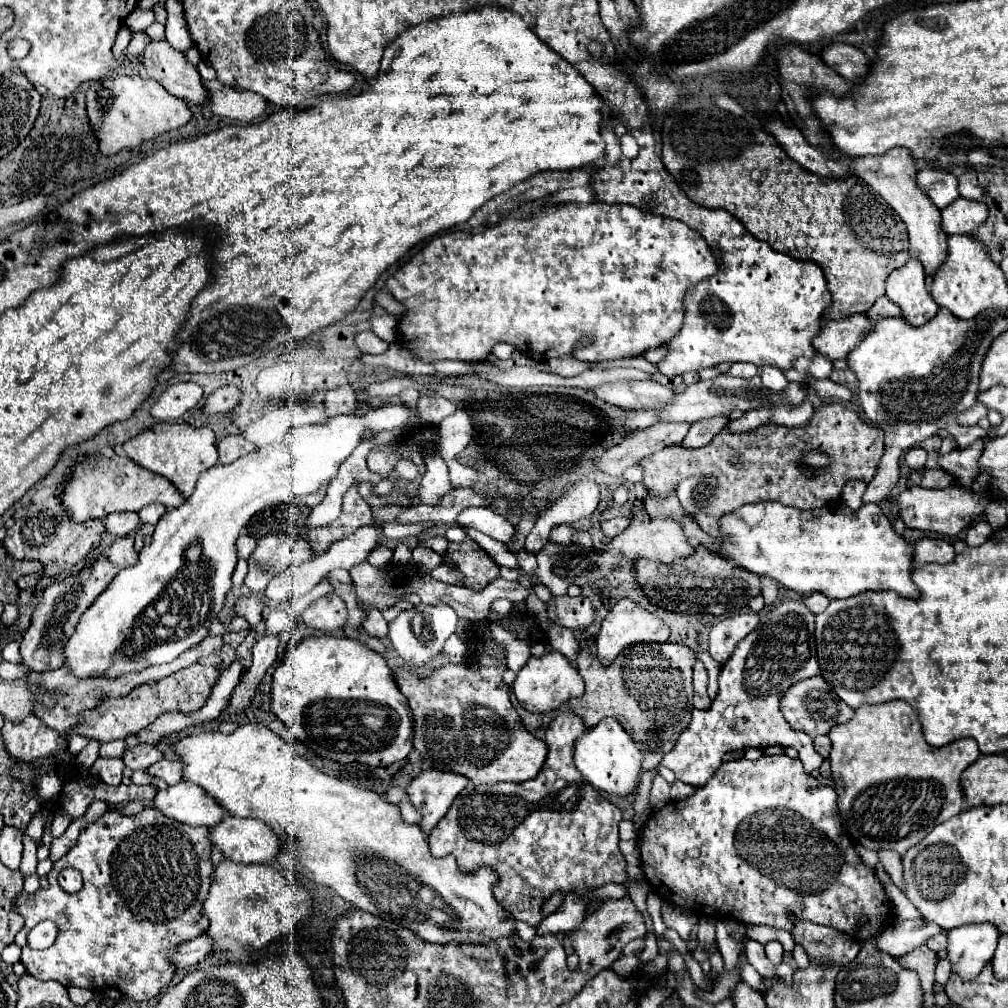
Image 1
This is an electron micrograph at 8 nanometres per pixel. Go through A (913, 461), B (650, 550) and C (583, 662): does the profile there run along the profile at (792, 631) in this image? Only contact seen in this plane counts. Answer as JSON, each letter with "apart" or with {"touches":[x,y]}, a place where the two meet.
{"A":"apart","B":"apart","C":{"touches":[678,736]}}

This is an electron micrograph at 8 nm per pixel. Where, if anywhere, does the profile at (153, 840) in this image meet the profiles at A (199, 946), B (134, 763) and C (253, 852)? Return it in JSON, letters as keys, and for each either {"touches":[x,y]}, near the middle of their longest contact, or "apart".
{"A":{"touches":[183,942]},"B":"apart","C":{"touches":[210,837]}}

